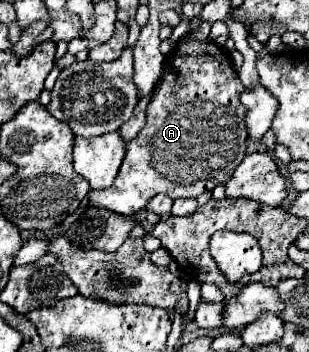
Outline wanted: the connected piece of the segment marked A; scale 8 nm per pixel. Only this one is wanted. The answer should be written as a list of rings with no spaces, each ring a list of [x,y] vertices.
[[[192,37],[180,39],[178,47],[168,55],[164,63],[162,77],[154,87],[154,97],[146,111],[146,125],[128,143],[124,163],[120,167],[114,185],[100,191],[90,191],[88,193],[90,203],[132,217],[136,211],[144,209],[146,203],[158,193],[164,193],[172,199],[180,199],[180,197],[190,199],[190,197],[198,197],[204,191],[212,191],[216,185],[224,185],[246,155],[248,129],[244,123],[246,107],[240,103],[242,91],[244,85],[236,69],[232,67],[230,55],[224,49],[220,51],[210,41],[200,43],[194,41]]]

